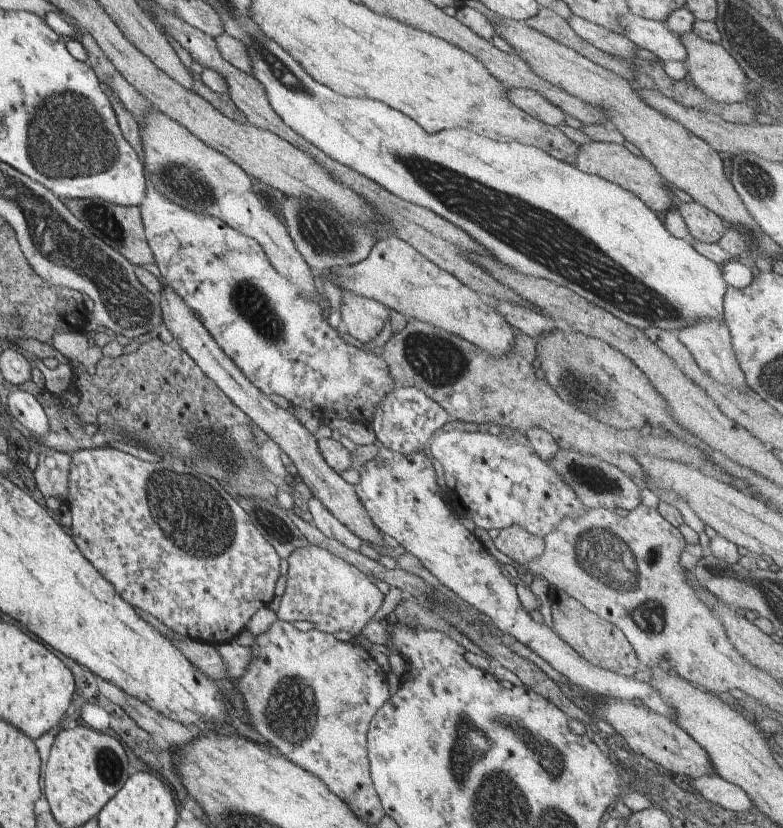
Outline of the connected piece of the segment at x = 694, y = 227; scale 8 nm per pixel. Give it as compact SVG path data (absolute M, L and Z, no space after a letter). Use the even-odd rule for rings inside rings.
M678 201L676 207L688 226L692 238L705 243L717 243L722 238L726 224L715 212L696 201Z

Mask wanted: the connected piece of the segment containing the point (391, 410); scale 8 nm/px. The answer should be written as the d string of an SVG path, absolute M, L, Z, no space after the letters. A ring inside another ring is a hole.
M396 385L373 408L370 430L375 433L381 446L391 448L394 452L403 455L409 455L416 451L424 451L429 444L428 440L432 440L434 431L438 432L449 421L450 415L446 409L432 400L423 390Z

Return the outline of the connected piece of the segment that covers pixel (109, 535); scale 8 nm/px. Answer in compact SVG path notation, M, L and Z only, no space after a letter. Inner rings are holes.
M104 447L99 449L84 449L73 452L69 474L68 507L72 513L73 539L75 547L87 557L92 565L99 570L108 582L115 586L119 595L133 607L142 608L158 618L162 624L175 631L180 637L190 637L197 641L216 643L230 642L246 628L246 623L257 610L268 607L274 595L276 581L280 578L280 555L276 549L264 538L263 534L252 524L248 513L238 504L238 501L209 474L188 468L186 464L174 464L169 460L159 460L154 463L140 460L131 454Z

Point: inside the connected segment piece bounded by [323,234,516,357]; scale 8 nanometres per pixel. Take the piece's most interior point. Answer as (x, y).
(395, 274)

